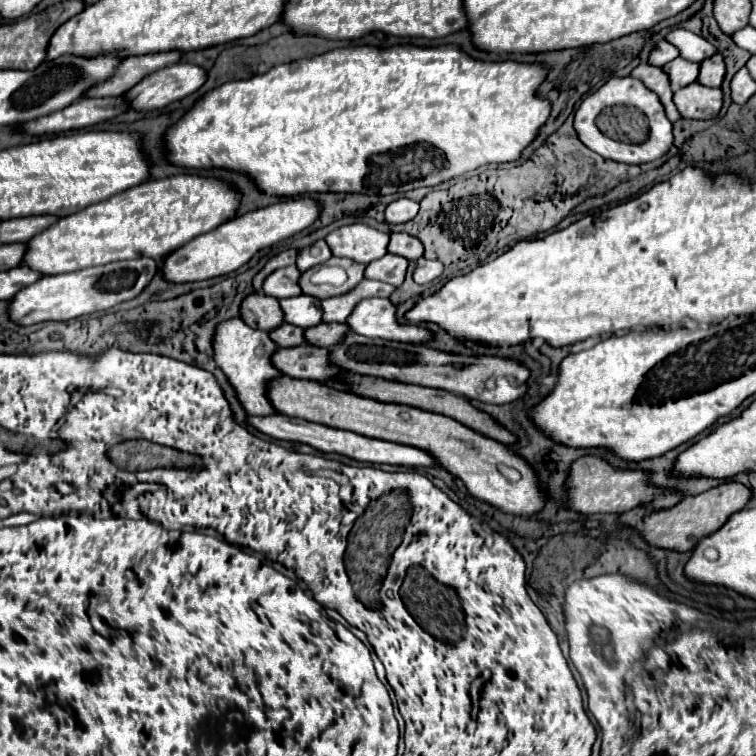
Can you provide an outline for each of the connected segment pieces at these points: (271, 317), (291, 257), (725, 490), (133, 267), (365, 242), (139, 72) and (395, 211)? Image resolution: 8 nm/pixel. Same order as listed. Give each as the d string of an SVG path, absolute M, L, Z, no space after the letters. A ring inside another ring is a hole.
M249 294L241 302L241 320L255 330L273 330L283 322L277 298L265 294Z
M283 250L283 252L279 252L277 256L269 258L267 264L265 264L265 266L255 274L255 278L253 278L253 288L255 288L255 292L261 290L263 280L265 280L273 270L283 268L283 266L289 266L289 264L295 264L295 256L297 256L297 250Z
M725 482L725 484L711 488L699 496L687 496L669 510L653 512L651 508L643 508L643 506L633 508L633 510L619 516L619 524L631 526L635 532L639 532L643 536L643 540L649 546L675 550L675 552L689 552L695 548L695 544L701 538L705 538L705 534L719 530L733 512L743 510L747 506L749 498L751 498L749 488L745 488L739 482Z
M137 258L127 262L111 262L105 266L93 266L69 274L43 276L31 286L19 290L9 302L9 318L19 326L33 326L39 322L67 322L85 314L109 310L125 300L141 294L141 290L151 282L157 272L157 262L151 258Z
M351 224L333 230L325 238L333 256L351 258L359 264L369 264L387 254L389 234L379 232L367 224Z
M167 52L167 54L147 54L147 56L133 56L119 62L113 78L109 82L101 82L101 86L93 86L85 98L107 98L107 96L121 96L131 86L135 86L141 78L155 72L157 68L169 66L179 62L179 52Z
M399 198L399 200L395 200L395 202L391 202L391 204L387 206L387 210L385 210L385 220L387 220L389 224L401 224L401 220L409 222L409 220L415 218L417 210L419 210L419 204L417 204L417 202L407 200L407 198Z

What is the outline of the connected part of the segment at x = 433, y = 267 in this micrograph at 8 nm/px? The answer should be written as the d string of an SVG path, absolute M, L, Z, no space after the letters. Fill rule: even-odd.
M419 258L417 264L415 264L413 280L415 280L417 284L429 284L429 282L433 282L435 278L439 278L441 272L443 272L443 264L441 264L441 262Z

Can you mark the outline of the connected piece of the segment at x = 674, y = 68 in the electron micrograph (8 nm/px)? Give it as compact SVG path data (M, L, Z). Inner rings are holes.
M681 56L675 58L673 62L667 62L667 64L663 66L663 70L665 70L665 74L669 76L673 90L679 90L679 88L683 88L683 86L693 84L693 82L697 80L697 76L699 76L699 64L689 62L689 60L681 58Z

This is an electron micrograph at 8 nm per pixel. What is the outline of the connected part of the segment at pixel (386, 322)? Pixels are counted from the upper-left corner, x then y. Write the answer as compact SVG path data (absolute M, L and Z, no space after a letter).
M365 298L353 308L353 314L345 320L351 332L367 338L383 338L397 342L423 342L431 338L431 332L421 326L399 324L395 320L395 306L389 298Z

